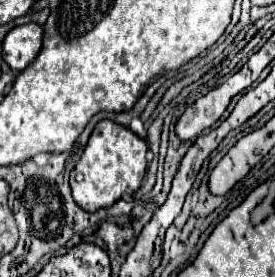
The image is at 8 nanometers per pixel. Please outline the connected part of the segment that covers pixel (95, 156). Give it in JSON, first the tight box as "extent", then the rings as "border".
{"extent":[71,119,147,211],"border":[[[103,119],[95,125],[89,143],[79,159],[75,173],[83,175],[83,181],[77,183],[75,177],[71,179],[73,199],[85,211],[97,211],[101,207],[113,205],[123,193],[135,193],[141,185],[141,179],[147,169],[147,141],[135,135],[129,127],[123,127],[111,119]]]}

